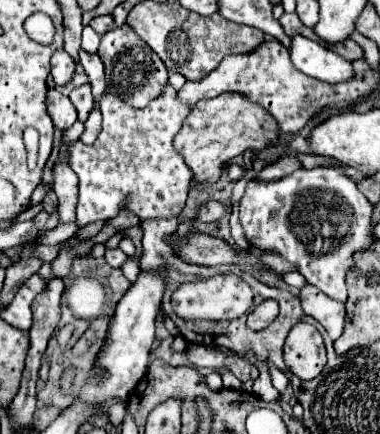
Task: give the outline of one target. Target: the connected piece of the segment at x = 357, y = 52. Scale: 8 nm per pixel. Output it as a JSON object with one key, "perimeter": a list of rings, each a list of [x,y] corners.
{"perimeter":[[[353,40],[341,42],[341,46],[327,46],[327,48],[333,48],[333,52],[337,52],[343,58],[347,58],[349,62],[363,58],[363,48],[357,42],[353,42]]]}

